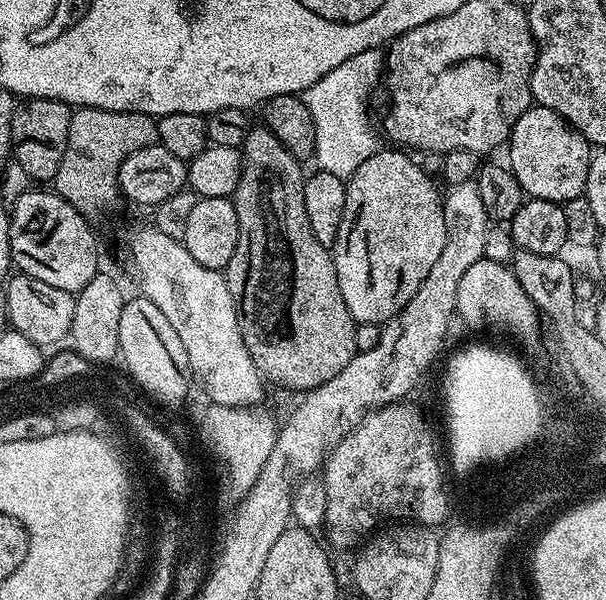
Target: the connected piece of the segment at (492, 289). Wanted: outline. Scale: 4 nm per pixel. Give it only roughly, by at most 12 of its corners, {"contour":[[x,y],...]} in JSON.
{"contour":[[472,263],[456,313],[526,347],[542,319],[513,270]]}

